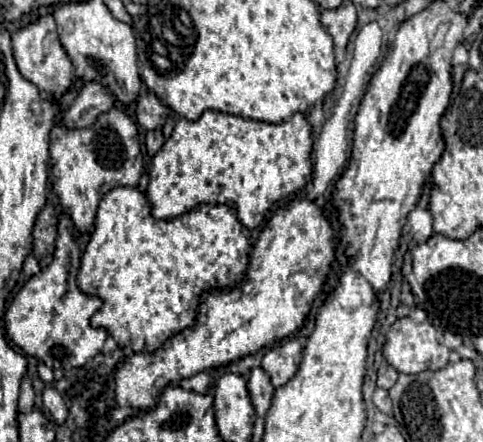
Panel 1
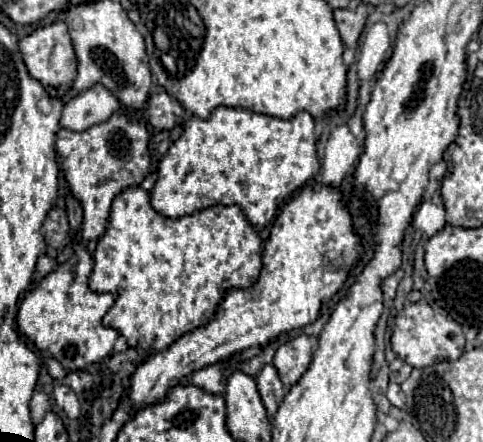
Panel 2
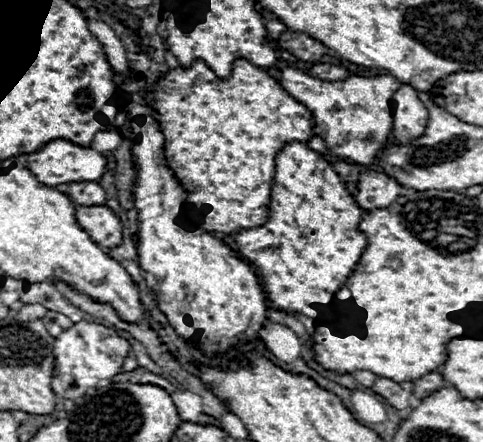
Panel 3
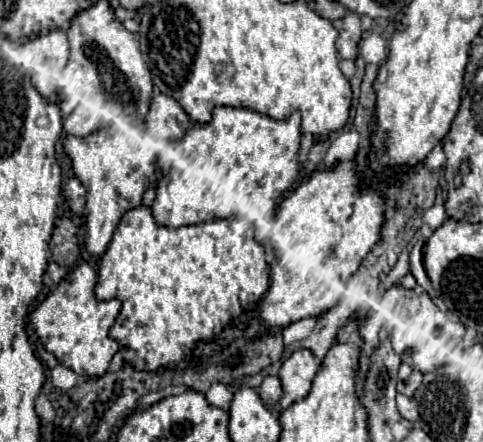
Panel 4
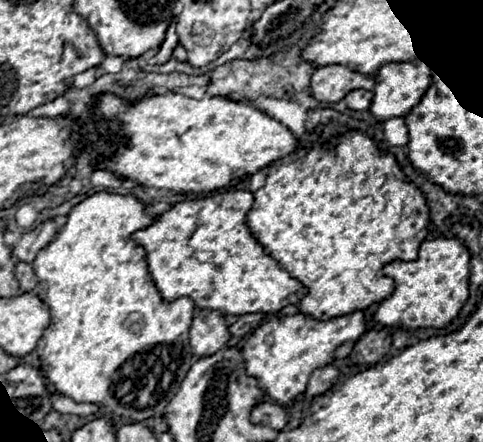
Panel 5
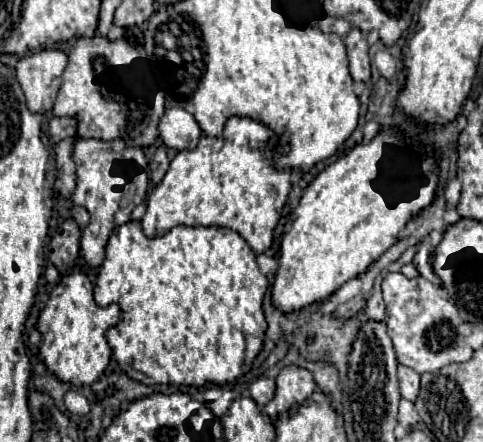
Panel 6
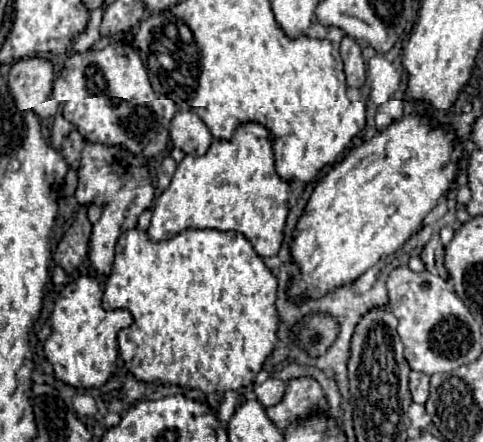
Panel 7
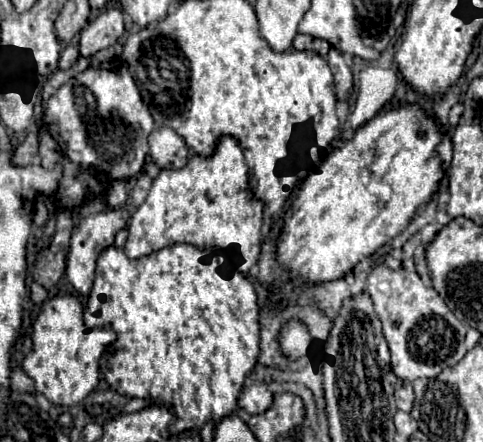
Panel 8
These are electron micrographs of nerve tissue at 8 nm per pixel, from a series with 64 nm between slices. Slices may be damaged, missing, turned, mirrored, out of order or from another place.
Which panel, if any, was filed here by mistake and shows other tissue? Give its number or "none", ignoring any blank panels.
none

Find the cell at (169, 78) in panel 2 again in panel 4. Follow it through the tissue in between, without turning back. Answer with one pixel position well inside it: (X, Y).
(227, 41)

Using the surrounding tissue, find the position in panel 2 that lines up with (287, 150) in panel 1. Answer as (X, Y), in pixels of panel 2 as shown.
(297, 143)

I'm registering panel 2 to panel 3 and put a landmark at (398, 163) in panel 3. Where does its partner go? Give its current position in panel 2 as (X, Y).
(135, 105)

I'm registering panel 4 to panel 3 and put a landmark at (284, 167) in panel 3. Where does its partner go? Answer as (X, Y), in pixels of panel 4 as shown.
(182, 214)

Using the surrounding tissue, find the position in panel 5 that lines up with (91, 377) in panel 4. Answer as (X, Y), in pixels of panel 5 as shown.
(458, 247)

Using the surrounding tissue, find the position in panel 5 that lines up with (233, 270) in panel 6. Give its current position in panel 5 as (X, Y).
(285, 197)

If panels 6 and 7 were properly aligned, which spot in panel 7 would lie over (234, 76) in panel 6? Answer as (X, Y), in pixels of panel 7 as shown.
(227, 76)

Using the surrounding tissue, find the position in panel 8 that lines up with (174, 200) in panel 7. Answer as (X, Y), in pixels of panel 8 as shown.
(151, 210)

